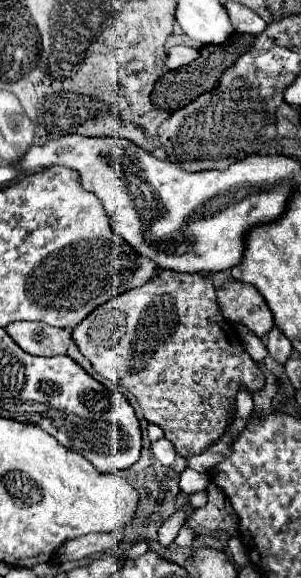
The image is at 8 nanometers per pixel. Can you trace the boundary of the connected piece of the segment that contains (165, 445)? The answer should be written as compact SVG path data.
M167 439L155 441L155 443L151 445L151 451L153 451L153 455L155 455L163 465L167 465L167 467L171 467L173 461L175 461L175 457L177 457L177 451L175 451L173 443L169 443Z

